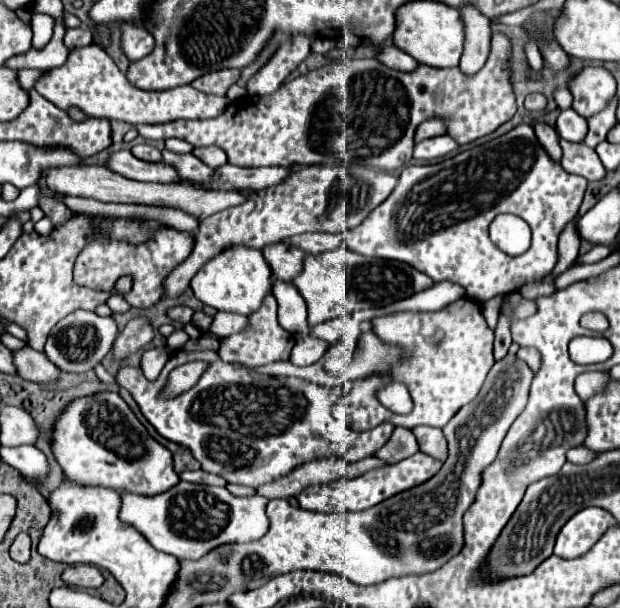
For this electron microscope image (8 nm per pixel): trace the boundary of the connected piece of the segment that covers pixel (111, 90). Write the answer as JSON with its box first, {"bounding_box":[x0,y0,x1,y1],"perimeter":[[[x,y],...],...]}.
{"bounding_box":[34,44,230,124],"perimeter":[[[96,44],[76,48],[70,52],[68,62],[60,68],[46,72],[34,86],[46,100],[60,110],[78,108],[90,118],[124,120],[130,124],[166,124],[172,120],[200,120],[214,118],[230,104],[226,96],[204,94],[192,86],[176,86],[162,92],[146,92],[128,84],[126,74],[118,70],[114,60]]]}

